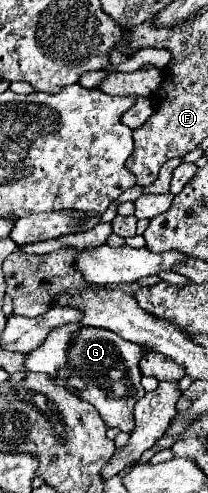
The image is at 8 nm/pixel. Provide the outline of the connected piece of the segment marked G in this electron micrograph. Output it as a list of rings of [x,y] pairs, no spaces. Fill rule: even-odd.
[[[82,326],[78,338],[74,338],[74,342],[70,342],[70,350],[66,350],[70,364],[64,366],[62,374],[58,376],[68,382],[70,376],[78,374],[86,382],[86,388],[80,390],[80,396],[98,408],[108,426],[116,426],[130,434],[130,430],[134,430],[134,404],[144,396],[144,388],[140,386],[142,372],[138,368],[142,350],[144,346],[126,342],[112,330]]]

